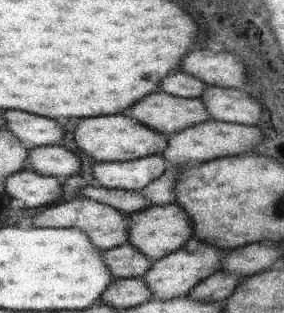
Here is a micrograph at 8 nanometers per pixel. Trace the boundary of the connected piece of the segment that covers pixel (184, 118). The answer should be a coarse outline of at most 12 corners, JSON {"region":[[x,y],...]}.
{"region":[[145,94],[121,114],[166,136],[211,119],[200,98]]}

